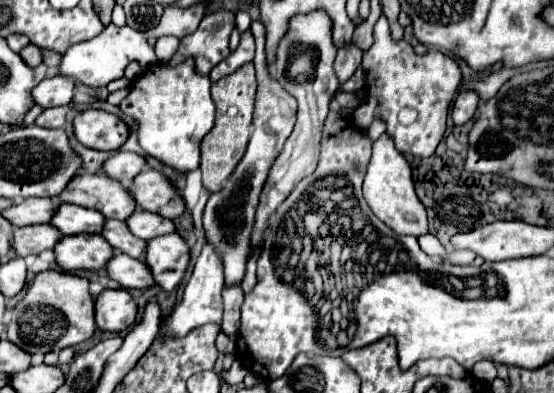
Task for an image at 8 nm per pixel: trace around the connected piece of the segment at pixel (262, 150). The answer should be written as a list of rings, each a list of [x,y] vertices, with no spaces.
[[[253,21],[250,30],[255,39],[254,68],[256,80],[258,80],[252,138],[248,142],[244,158],[238,162],[238,166],[234,168],[230,178],[224,182],[222,190],[210,194],[204,214],[202,214],[206,242],[210,242],[214,246],[214,250],[218,250],[218,256],[222,258],[224,284],[242,282],[242,278],[246,274],[246,262],[250,258],[250,230],[254,230],[254,210],[258,208],[258,194],[262,192],[262,182],[266,182],[266,174],[270,172],[270,162],[274,162],[274,158],[278,156],[278,150],[282,150],[284,142],[288,140],[290,130],[294,128],[294,118],[298,114],[294,96],[290,96],[290,94],[286,94],[286,90],[282,90],[280,82],[276,78],[272,78],[272,74],[266,66],[265,26],[260,21]]]

